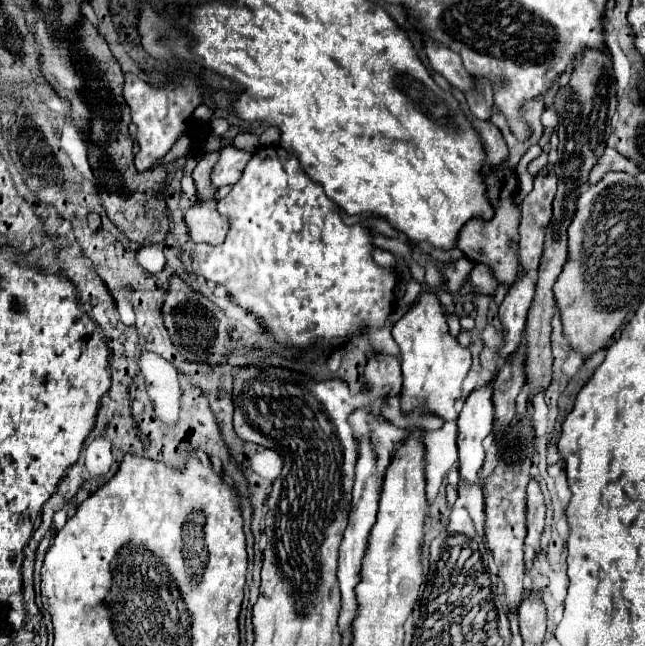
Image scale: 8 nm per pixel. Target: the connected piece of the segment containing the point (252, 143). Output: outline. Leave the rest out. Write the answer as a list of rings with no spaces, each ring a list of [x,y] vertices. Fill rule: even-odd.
[[[238,133],[234,137],[232,145],[238,149],[244,149],[248,153],[254,153],[260,147],[260,141],[258,141],[258,135],[254,135],[254,133]]]

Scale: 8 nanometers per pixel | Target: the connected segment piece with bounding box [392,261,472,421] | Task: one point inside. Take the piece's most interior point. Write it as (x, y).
(434, 365)

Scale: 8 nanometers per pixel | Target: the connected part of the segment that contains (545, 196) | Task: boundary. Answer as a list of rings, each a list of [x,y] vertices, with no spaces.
[[[554,165],[544,167],[534,177],[534,189],[522,201],[522,219],[520,219],[520,243],[518,259],[524,269],[536,271],[544,247],[544,227],[552,217],[552,201],[556,195],[556,171]]]

